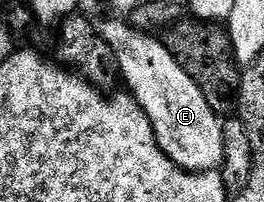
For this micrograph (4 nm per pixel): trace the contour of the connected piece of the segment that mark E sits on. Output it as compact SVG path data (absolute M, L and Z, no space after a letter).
M116 16L101 23L100 29L101 36L114 51L117 71L123 83L125 80L125 87L151 120L159 148L187 172L219 169L224 159L224 125L221 117L216 115L210 102L206 102L202 90L178 65L163 41Z

